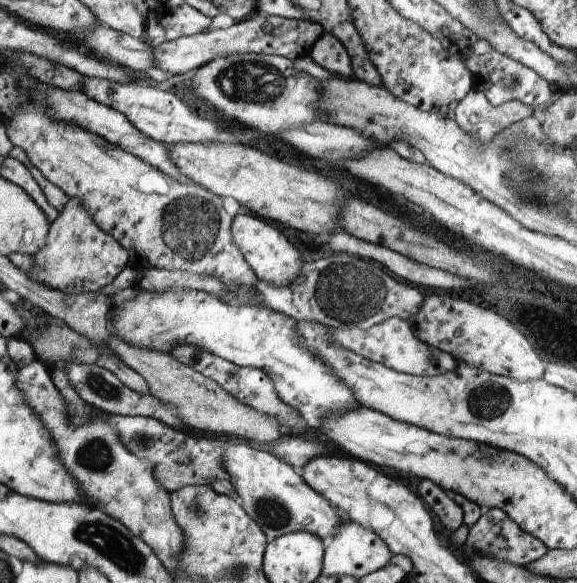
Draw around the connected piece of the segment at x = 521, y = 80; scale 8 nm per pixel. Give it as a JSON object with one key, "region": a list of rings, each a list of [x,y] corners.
{"region":[[[496,50],[472,55],[472,57],[467,58],[465,66],[471,73],[471,89],[484,93],[493,106],[501,106],[512,100],[520,100],[538,108],[548,108],[552,103],[552,93],[555,88],[530,67],[526,67],[520,61],[502,55]]]}

